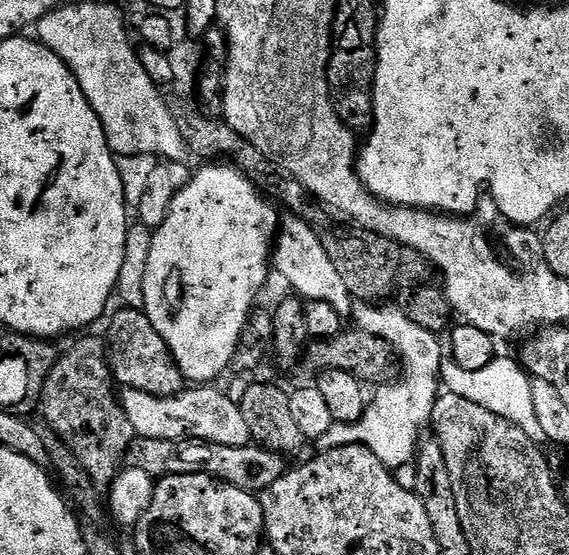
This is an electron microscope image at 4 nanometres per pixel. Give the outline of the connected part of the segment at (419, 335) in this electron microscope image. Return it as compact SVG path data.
M364 302L357 303L355 306L357 307L356 320L360 323L357 325L359 325L363 331L372 333L375 336L391 342L391 344L396 347L397 351L400 352L402 361L401 379L393 384L385 385L380 391L377 391L380 393L377 394L374 400L374 410L376 414L366 412L363 418L357 423L342 423L337 421L320 440L323 445L333 447L361 444L371 449L390 470L397 470L396 468L402 468L413 460L422 432L425 430L426 426L428 425L429 427L433 421L433 408L440 396L440 389L438 390L440 382L442 386L442 376L440 380L442 348L439 342L441 339L437 336L437 333L428 332L424 327L418 326L409 319L406 314L396 316L396 312L392 309L392 306L382 307Z

